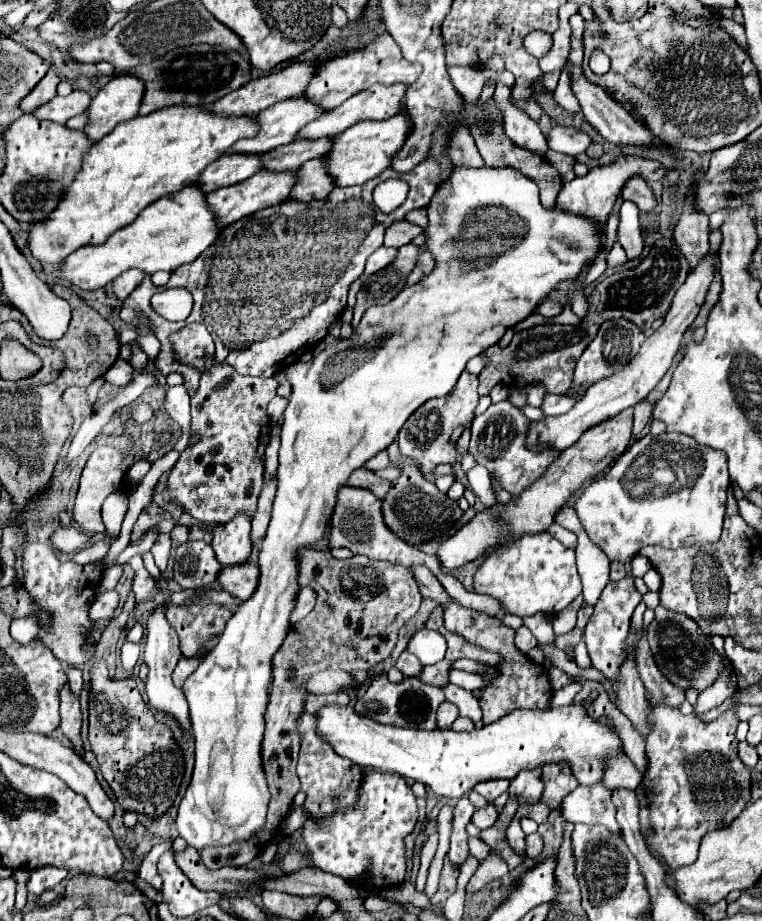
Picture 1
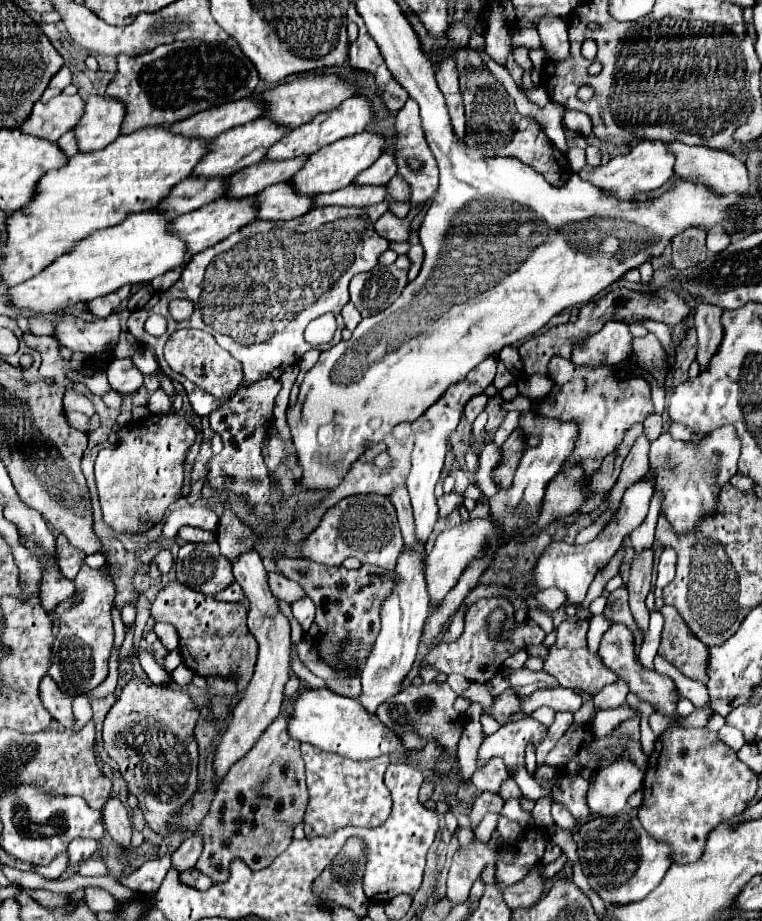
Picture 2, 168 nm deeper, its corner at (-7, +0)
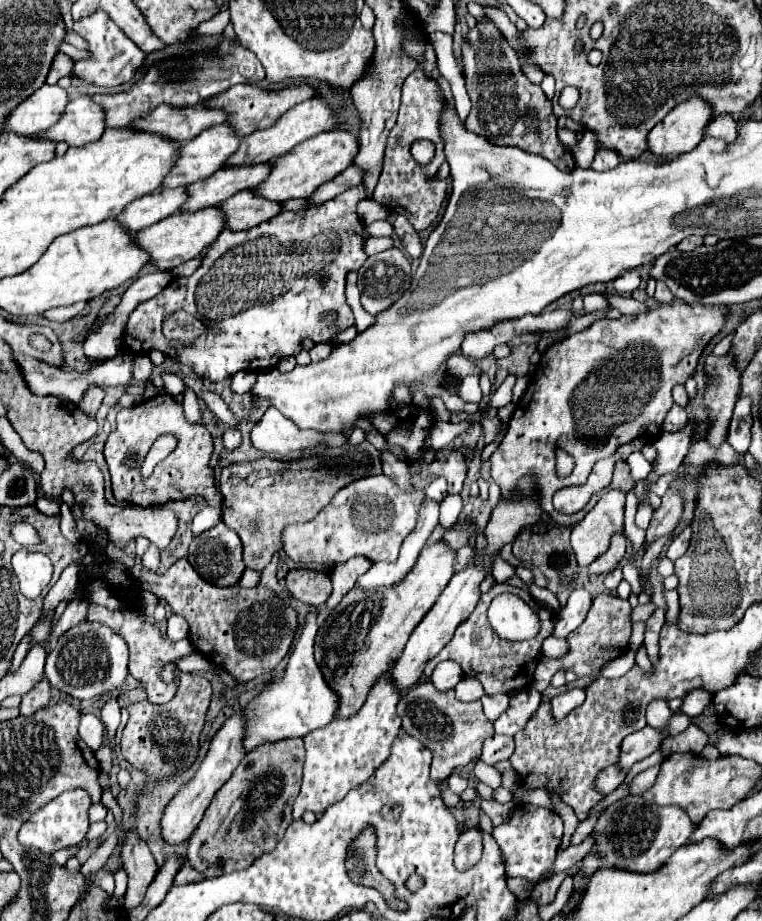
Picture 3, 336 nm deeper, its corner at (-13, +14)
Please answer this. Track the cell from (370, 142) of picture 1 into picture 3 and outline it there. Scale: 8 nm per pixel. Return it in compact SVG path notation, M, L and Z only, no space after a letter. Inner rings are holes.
M321 132L293 148L293 152L287 152L283 156L277 156L271 162L269 176L253 188L255 196L271 200L271 202L285 202L289 198L307 198L313 188L319 188L339 172L343 172L347 166L353 164L353 156L357 154L357 140L349 132Z

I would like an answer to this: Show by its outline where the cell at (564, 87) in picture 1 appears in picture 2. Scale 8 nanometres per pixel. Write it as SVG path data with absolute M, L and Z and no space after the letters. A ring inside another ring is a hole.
M579 110L565 112L565 126L577 134L591 134L591 118Z

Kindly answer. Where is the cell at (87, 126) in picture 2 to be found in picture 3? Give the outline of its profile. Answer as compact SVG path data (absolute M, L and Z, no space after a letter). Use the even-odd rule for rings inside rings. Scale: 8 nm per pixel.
M79 96L67 104L57 124L33 138L67 142L69 146L85 146L99 140L103 130L105 114L101 112L101 108L97 108L97 104L93 104L89 96Z

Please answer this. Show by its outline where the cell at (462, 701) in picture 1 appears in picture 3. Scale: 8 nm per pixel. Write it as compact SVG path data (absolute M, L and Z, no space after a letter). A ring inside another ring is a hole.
M506 694L483 695L480 699L484 714L489 720L495 720L497 714L502 714L509 705L509 696Z

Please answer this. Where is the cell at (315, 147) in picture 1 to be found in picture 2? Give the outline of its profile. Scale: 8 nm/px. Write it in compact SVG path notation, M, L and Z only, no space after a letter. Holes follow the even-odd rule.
M297 156L287 160L271 160L263 158L263 162L257 162L255 166L247 166L239 170L231 178L231 188L227 190L229 196L247 196L247 194L259 194L259 190L265 190L271 184L291 180L307 162L309 156Z

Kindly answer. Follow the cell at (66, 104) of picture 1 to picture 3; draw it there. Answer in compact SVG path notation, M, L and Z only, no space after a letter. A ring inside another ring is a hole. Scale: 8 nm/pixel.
M43 84L37 92L33 92L33 96L11 110L11 114L3 122L3 132L35 136L37 132L51 128L53 122L61 118L67 102L67 92L61 86Z

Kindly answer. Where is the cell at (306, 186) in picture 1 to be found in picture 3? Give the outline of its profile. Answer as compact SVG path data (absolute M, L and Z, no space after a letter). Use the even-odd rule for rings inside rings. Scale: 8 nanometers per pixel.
M249 190L237 192L235 196L215 204L215 208L223 212L223 220L225 220L223 228L231 230L231 232L249 230L281 212L279 204L269 204L267 200L257 200L257 196L253 196L253 192L249 192Z

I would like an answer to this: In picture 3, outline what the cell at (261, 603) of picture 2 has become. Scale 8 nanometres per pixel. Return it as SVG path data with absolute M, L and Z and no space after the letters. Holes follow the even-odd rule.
M235 712L213 736L209 752L205 760L201 762L199 770L195 772L195 776L189 782L185 782L183 788L177 792L177 796L173 796L173 800L167 804L163 818L161 818L161 838L167 844L183 844L193 834L193 830L199 826L203 818L203 812L213 800L215 792L229 780L231 772L237 768L243 756L245 752L241 752L241 712Z

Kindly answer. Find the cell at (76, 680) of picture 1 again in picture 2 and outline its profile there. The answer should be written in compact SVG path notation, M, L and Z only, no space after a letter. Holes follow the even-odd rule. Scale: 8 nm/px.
M77 694L73 700L73 714L79 722L79 726L83 726L83 722L91 720L91 698L89 694Z

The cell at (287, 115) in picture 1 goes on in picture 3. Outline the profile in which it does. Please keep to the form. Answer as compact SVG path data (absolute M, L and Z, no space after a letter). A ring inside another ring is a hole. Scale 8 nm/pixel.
M217 124L205 132L201 132L197 138L181 144L179 154L175 158L175 164L171 168L171 172L163 178L161 188L177 188L177 186L189 186L197 180L203 180L207 176L211 176L213 172L217 172L219 168L223 168L225 160L239 148L241 138L235 136L235 132L227 126L227 124Z

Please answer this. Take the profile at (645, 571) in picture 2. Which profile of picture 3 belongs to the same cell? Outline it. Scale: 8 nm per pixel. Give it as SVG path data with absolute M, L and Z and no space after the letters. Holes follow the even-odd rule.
M669 488L661 500L663 504L653 512L653 520L647 528L647 544L661 536L667 536L677 526L683 514L683 494Z

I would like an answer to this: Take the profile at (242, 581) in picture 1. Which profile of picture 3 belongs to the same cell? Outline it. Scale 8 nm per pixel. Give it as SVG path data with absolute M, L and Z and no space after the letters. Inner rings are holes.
M309 568L289 570L285 584L295 600L311 606L323 606L331 596L331 578L323 570Z

